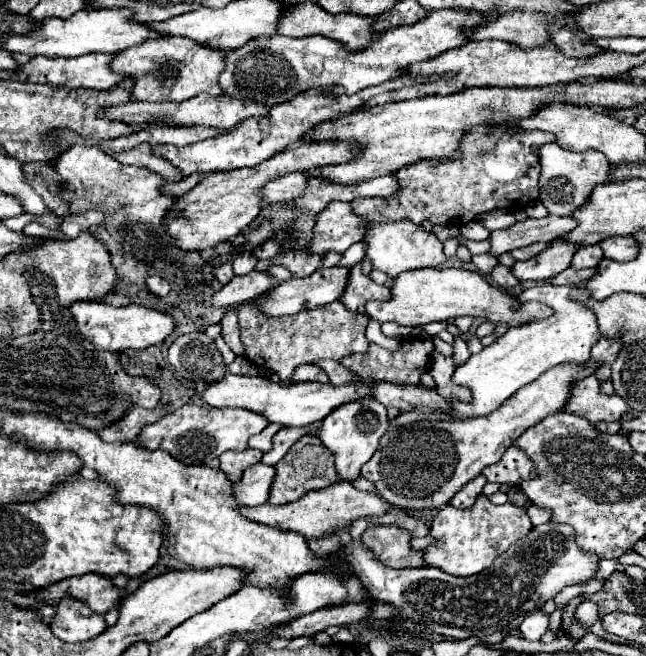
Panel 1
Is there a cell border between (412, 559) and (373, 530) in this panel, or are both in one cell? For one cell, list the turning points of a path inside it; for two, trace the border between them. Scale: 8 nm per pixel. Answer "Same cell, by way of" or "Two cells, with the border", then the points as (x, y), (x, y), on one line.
Same cell, by way of (401, 562)

